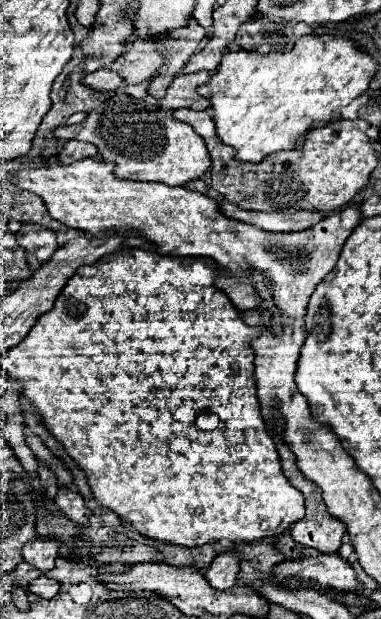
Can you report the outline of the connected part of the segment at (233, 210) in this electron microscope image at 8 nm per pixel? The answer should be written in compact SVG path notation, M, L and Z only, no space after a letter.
M220 201L220 209L224 215L238 219L242 223L250 223L258 229L266 231L304 231L322 221L322 213L318 211L296 211L296 213L258 213L244 211L228 201Z

